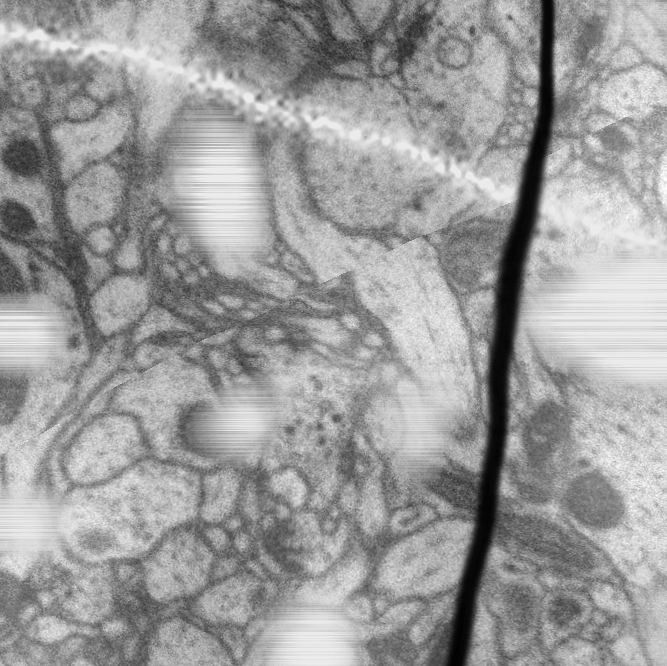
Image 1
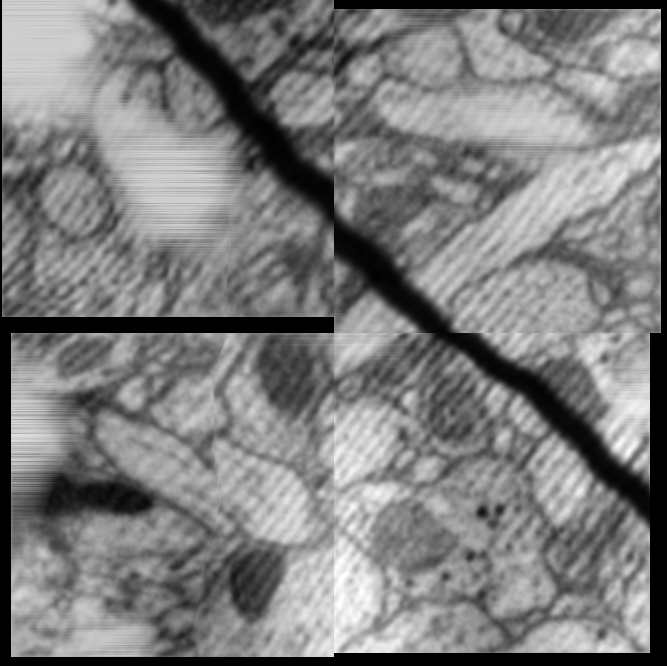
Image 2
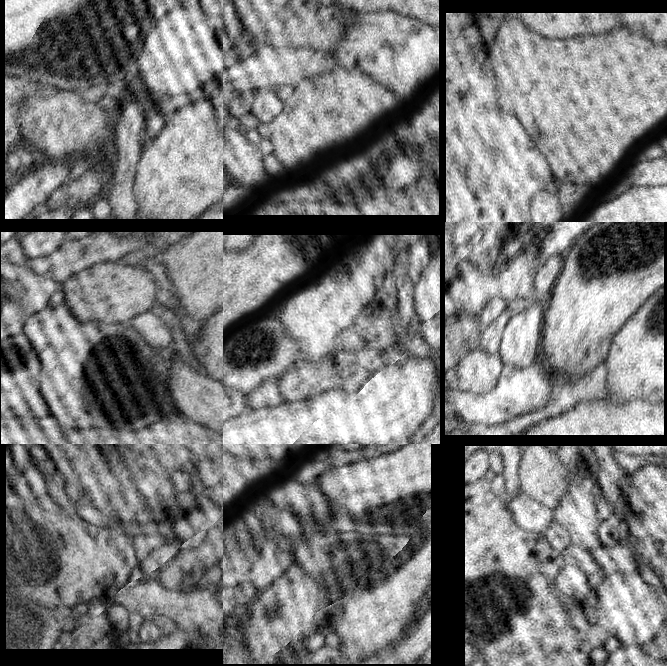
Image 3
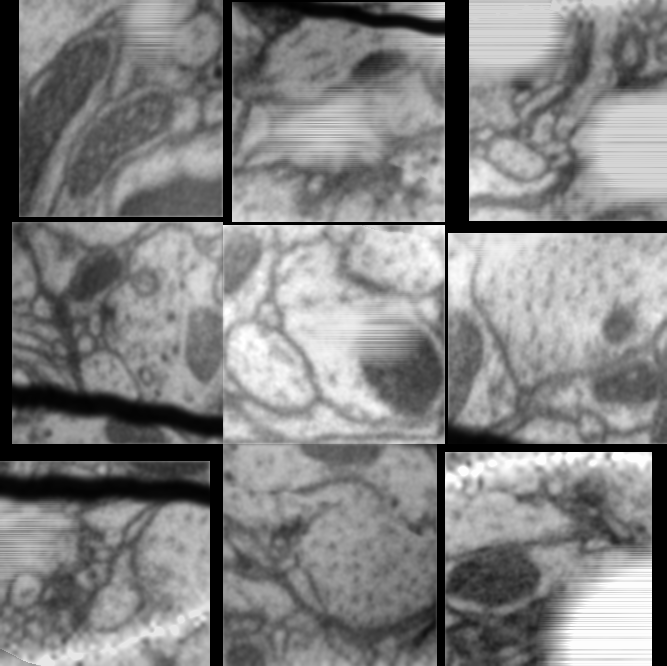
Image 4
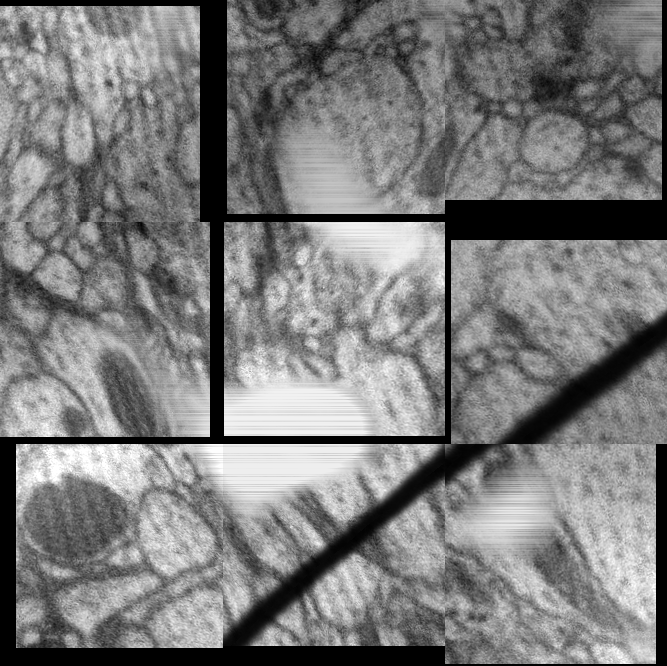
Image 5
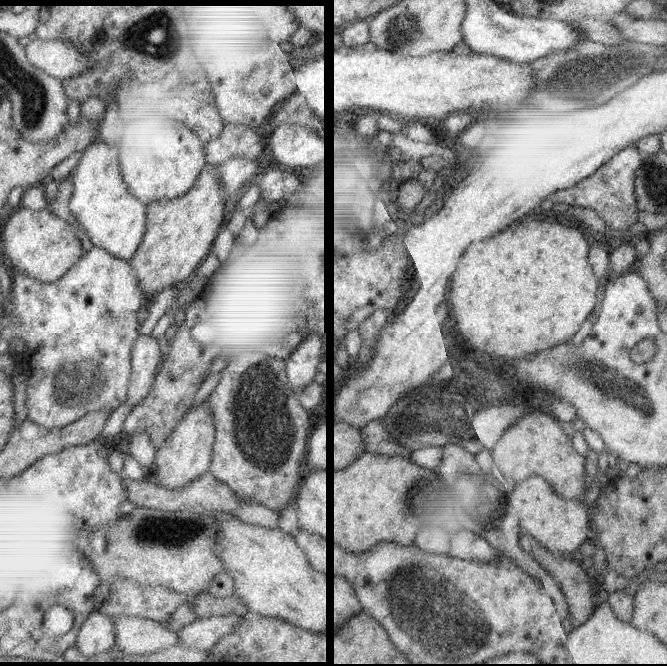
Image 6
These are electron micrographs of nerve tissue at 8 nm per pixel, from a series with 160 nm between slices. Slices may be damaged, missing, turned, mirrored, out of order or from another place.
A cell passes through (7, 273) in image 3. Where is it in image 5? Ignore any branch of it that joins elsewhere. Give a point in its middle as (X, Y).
(179, 459)

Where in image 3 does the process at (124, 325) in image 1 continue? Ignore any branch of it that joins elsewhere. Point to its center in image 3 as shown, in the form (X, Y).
(522, 337)

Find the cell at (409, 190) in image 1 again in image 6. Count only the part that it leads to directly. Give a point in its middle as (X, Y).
(522, 293)

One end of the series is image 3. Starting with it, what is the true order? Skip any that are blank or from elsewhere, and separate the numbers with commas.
3, 5, 4, 1, 2, 6

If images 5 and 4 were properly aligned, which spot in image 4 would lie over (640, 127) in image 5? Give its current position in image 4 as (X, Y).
(78, 310)

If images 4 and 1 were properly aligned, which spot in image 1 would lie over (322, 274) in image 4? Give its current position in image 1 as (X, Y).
(164, 496)

